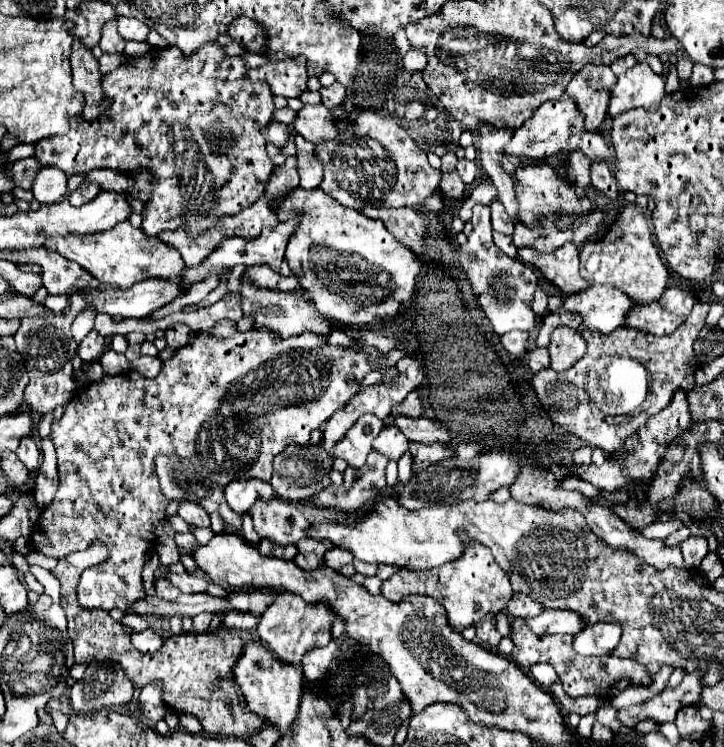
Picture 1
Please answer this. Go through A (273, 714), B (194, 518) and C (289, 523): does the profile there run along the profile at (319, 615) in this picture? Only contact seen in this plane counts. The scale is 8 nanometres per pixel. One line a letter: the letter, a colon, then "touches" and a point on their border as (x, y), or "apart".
A: touches (275, 654)
B: apart
C: apart

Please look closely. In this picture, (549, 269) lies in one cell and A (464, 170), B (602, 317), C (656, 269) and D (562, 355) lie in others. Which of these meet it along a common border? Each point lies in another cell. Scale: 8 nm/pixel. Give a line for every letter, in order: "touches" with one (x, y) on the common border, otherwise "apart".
A: apart
B: touches (577, 292)
C: touches (579, 268)
D: apart

